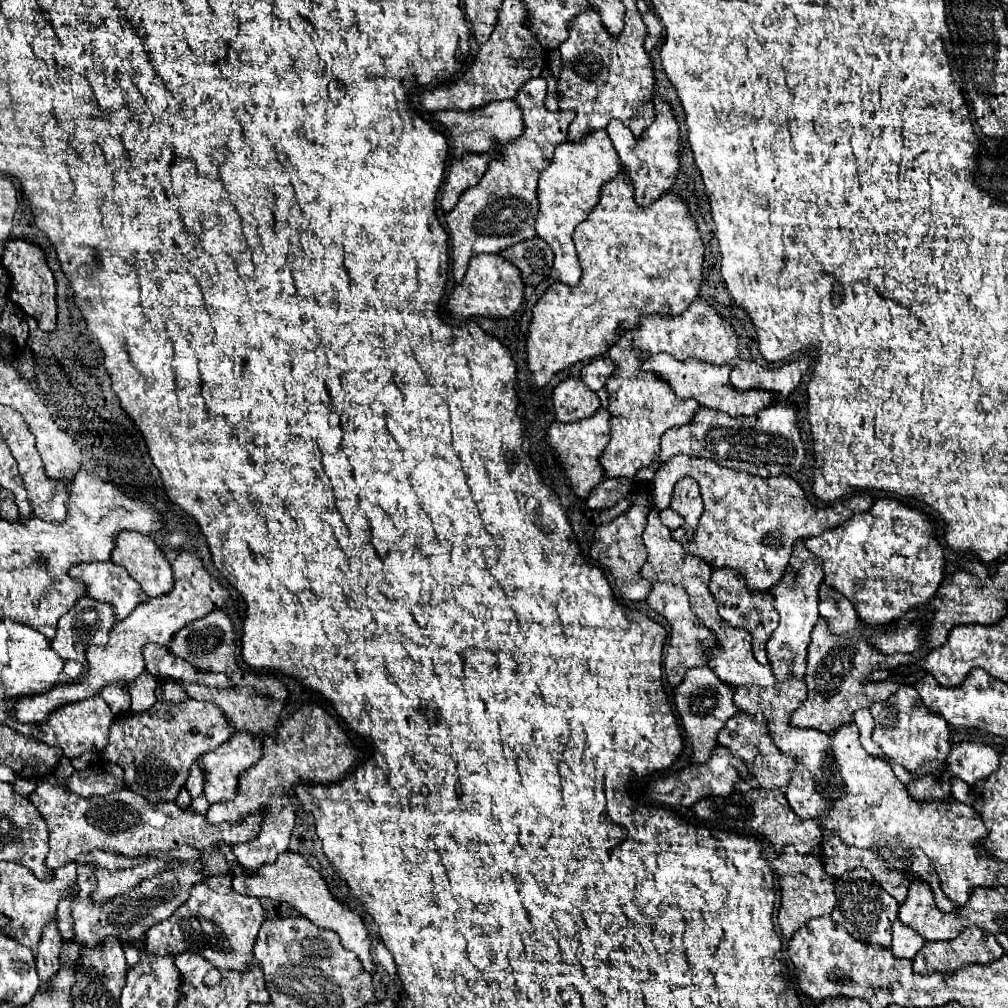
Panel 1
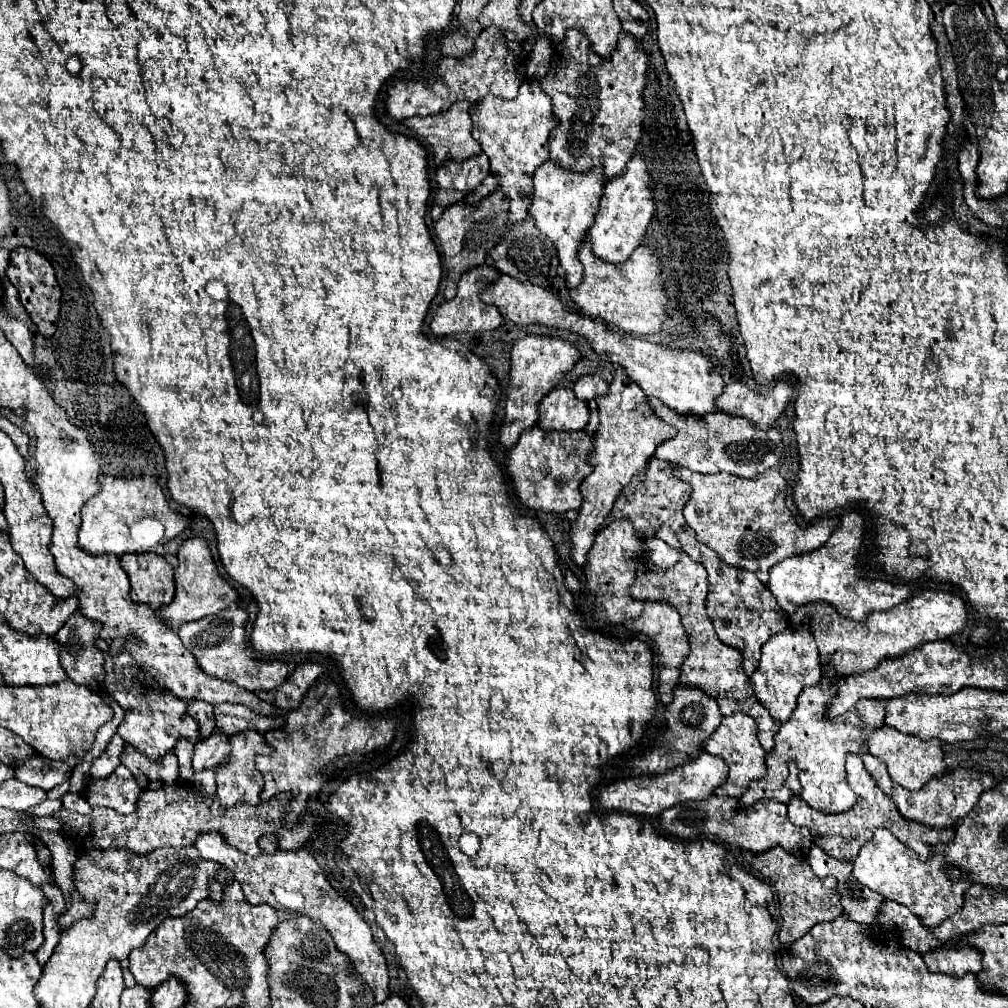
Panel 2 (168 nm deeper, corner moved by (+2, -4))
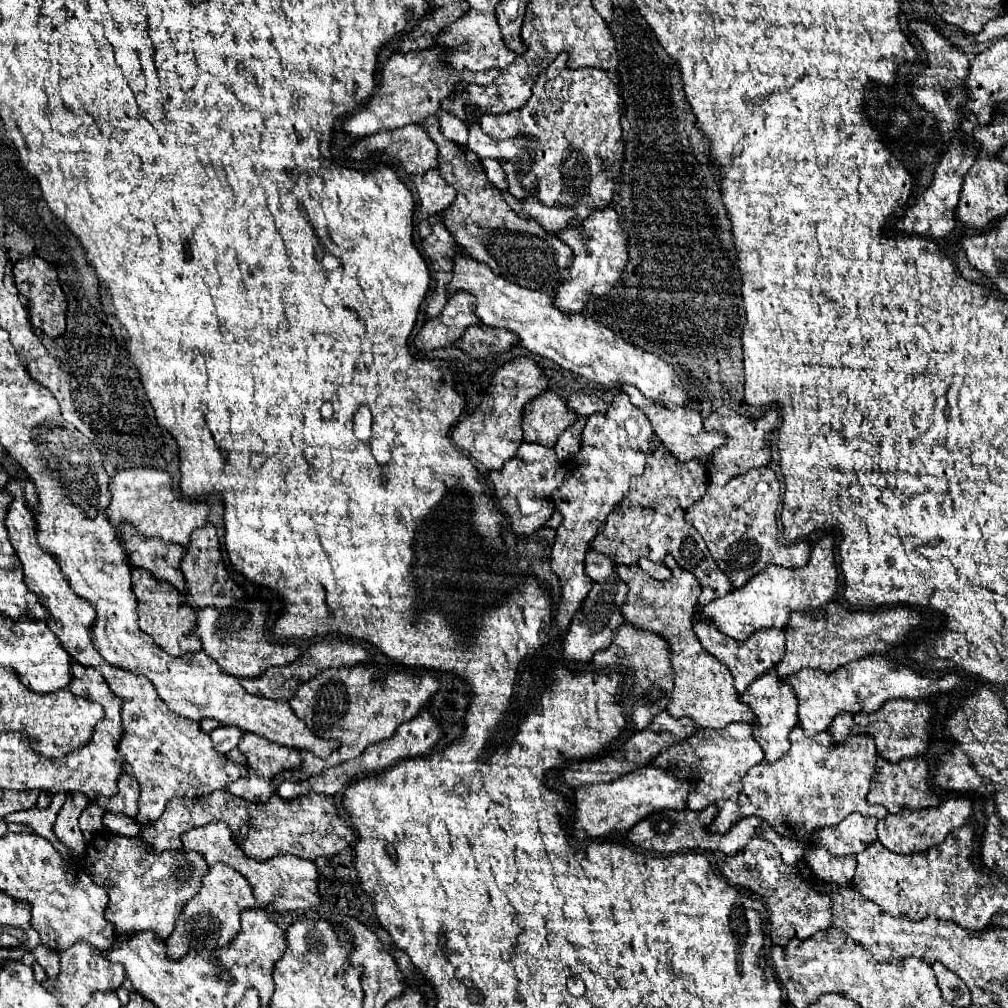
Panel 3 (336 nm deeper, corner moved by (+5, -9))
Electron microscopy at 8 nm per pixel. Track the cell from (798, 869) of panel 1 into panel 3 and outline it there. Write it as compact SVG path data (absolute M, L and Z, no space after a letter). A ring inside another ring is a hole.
M751 839L751 843L743 851L735 853L733 857L715 851L715 859L717 859L717 867L721 869L721 873L733 885L747 887L763 899L765 907L769 909L773 943L785 945L791 939L807 939L807 935L815 935L817 931L831 927L831 905L833 903L829 895L817 893L811 887L811 883L803 879L797 865L795 867L785 865L775 845L763 839Z

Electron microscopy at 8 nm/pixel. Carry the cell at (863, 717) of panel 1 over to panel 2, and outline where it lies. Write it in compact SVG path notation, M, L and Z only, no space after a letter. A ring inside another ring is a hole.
M866 746L862 752L862 762L864 762L864 768L868 770L868 774L880 786L880 790L884 790L894 800L902 818L912 820L912 822L920 822L920 824L930 826L930 828L952 828L952 826L956 826L958 820L962 820L972 810L972 806L978 802L984 788L990 790L994 786L994 780L988 774L980 774L976 770L956 768L952 774L948 774L944 778L934 778L922 790L910 792L910 790L902 790L902 786L898 786L898 784L888 782L888 776L882 774L882 769L886 769L886 765L878 762L878 758L874 758L872 754L868 754Z

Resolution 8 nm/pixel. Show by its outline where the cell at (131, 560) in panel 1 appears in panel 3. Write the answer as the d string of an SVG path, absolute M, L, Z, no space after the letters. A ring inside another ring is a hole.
M131 567L131 577L133 577L133 591L139 601L139 607L137 607L139 627L145 633L149 633L155 639L155 643L159 643L159 647L163 647L167 653L175 657L199 651L201 643L193 633L195 611L181 599L180 592L171 583L155 579L149 571L139 567Z

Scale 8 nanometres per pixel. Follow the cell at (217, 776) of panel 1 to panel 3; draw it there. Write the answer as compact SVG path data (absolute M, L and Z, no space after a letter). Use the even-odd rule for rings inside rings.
M243 733L237 749L241 753L245 753L247 757L247 765L249 765L249 777L241 777L237 779L235 783L227 785L227 793L231 795L237 795L237 797L243 797L247 801L253 801L253 803L267 803L269 797L275 793L275 787L271 783L271 779L277 775L277 773L283 773L285 769L297 769L301 765L301 755L297 749L289 749L289 747L283 747L279 743L271 743L269 739L263 739L255 733Z

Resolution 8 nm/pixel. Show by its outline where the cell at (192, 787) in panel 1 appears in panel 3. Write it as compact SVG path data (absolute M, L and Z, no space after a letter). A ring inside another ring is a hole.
M225 725L225 727L217 727L209 737L213 741L213 747L217 751L231 751L237 747L239 739L241 739L243 731L239 727L231 727L231 725Z

